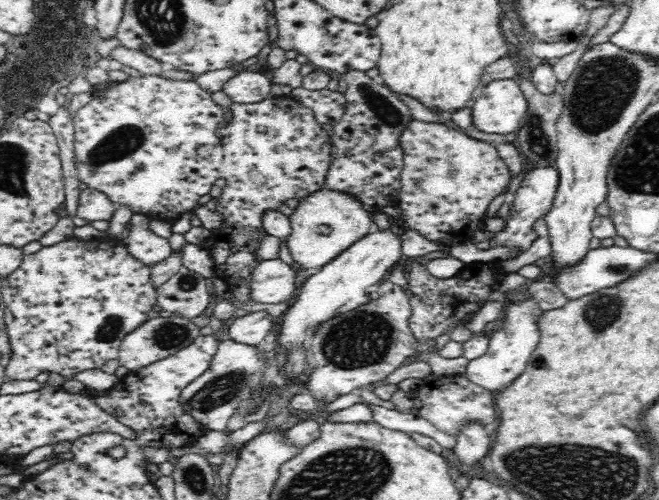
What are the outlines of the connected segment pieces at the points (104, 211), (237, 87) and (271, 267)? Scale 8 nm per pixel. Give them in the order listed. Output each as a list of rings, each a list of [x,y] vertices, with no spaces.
[[[87,188],[80,193],[75,216],[89,223],[106,219],[110,222],[115,210],[116,205],[102,191]]]
[[[257,67],[242,70],[224,84],[223,92],[232,103],[260,102],[270,96],[273,82]]]
[[[280,257],[264,259],[251,274],[251,298],[256,303],[280,304],[296,292],[298,269]]]

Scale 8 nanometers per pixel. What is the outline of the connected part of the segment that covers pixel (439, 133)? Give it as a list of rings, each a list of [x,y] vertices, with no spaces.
[[[413,118],[400,133],[399,146],[404,152],[404,158],[398,206],[405,212],[405,217],[401,218],[404,227],[420,231],[436,244],[451,246],[455,242],[470,241],[472,232],[480,229],[488,204],[510,180],[510,170],[500,159],[494,144],[470,137],[445,123]]]

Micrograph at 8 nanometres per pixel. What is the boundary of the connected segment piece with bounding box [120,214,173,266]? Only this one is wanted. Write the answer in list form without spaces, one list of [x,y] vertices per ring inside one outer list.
[[[133,214],[127,224],[128,236],[120,243],[124,244],[134,257],[153,266],[165,259],[173,249],[166,238],[156,235],[150,229],[151,220],[149,215]]]

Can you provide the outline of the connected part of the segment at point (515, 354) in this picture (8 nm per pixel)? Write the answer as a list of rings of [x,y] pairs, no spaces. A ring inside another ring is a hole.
[[[532,299],[522,304],[509,304],[503,317],[507,320],[505,325],[489,334],[488,352],[480,355],[480,358],[469,361],[463,374],[478,386],[491,391],[510,386],[526,370],[529,358],[537,347],[539,332],[536,319],[540,311],[542,310],[537,302]]]

